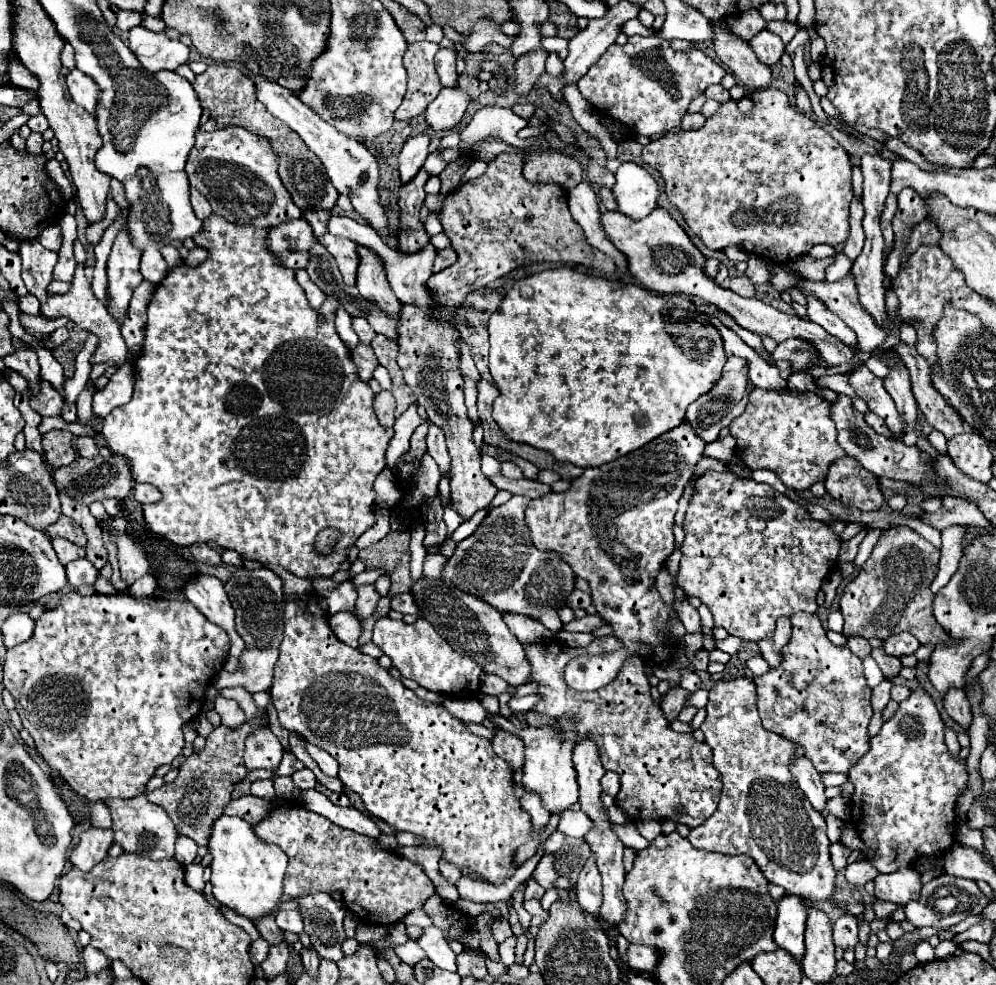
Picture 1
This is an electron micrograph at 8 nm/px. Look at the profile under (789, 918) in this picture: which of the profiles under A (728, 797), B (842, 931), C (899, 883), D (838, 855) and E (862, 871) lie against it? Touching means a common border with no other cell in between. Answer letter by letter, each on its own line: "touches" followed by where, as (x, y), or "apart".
A: touches (796, 895)
B: apart
C: apart
D: apart
E: apart

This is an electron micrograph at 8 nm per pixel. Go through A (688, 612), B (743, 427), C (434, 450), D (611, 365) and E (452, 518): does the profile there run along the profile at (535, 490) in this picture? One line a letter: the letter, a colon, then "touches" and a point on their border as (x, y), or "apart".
A: apart
B: apart
C: apart
D: apart
E: apart

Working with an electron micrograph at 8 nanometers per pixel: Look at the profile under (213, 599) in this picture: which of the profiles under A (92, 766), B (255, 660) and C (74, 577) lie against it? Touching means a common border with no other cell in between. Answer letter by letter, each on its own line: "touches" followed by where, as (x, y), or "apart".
A: touches (212, 622)
B: touches (234, 615)
C: apart

